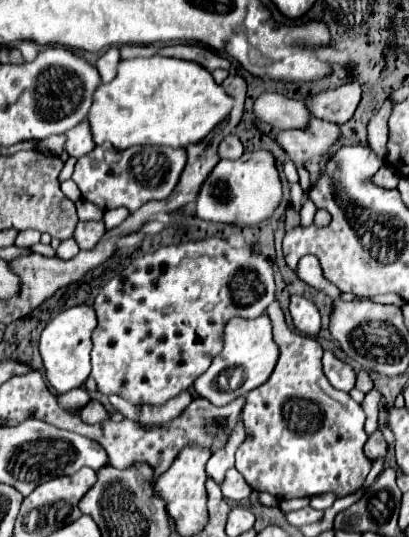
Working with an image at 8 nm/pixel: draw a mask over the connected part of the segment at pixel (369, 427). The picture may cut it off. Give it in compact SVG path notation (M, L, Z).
M375 388L365 394L361 406L366 415L365 431L369 435L375 433L375 427L378 427L379 403L382 400L382 395Z

